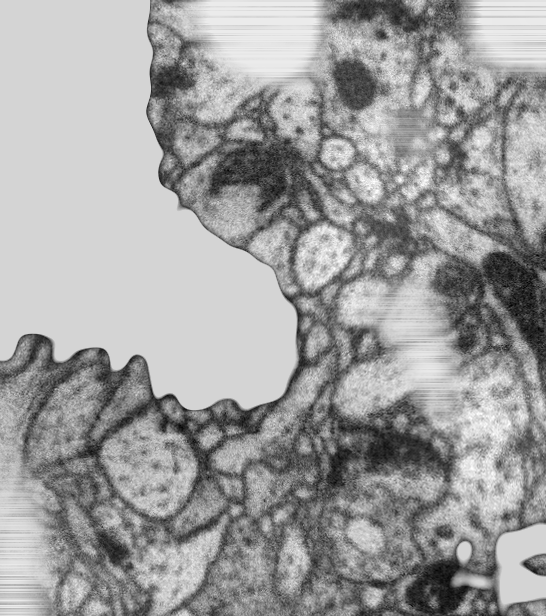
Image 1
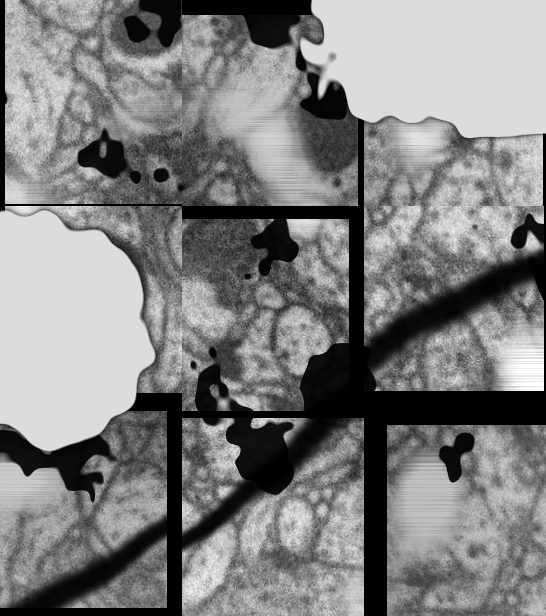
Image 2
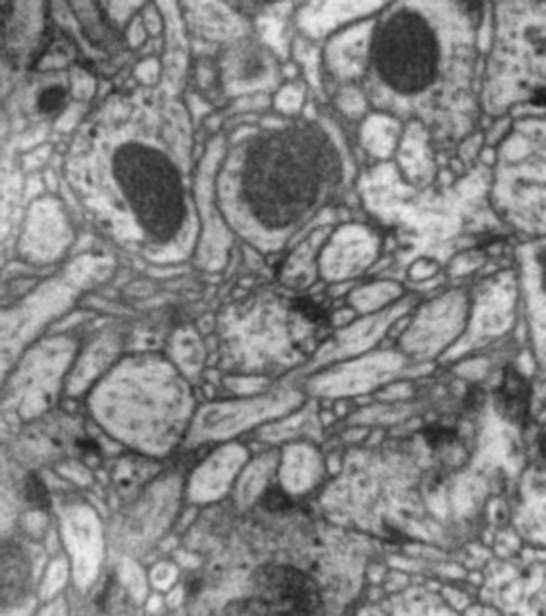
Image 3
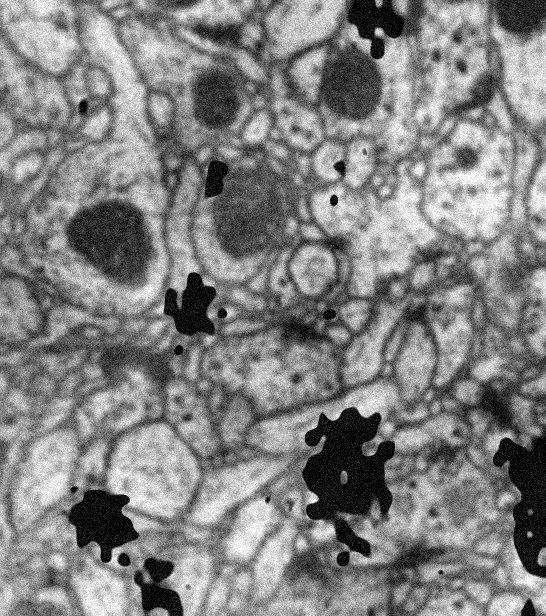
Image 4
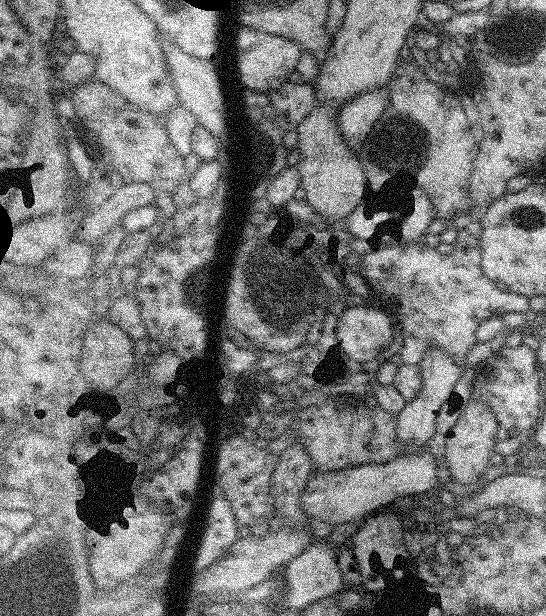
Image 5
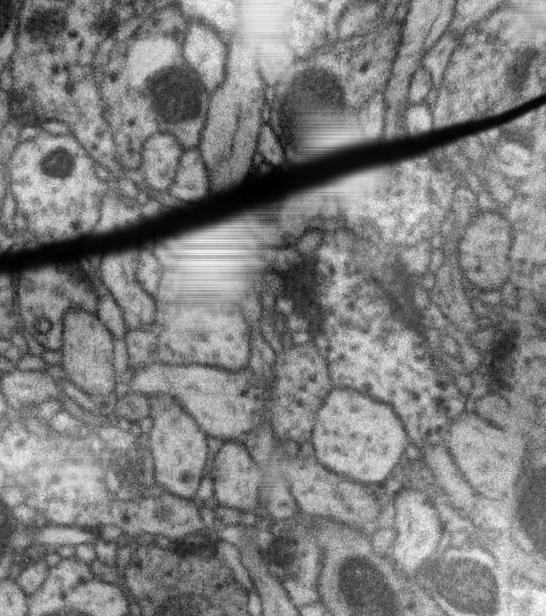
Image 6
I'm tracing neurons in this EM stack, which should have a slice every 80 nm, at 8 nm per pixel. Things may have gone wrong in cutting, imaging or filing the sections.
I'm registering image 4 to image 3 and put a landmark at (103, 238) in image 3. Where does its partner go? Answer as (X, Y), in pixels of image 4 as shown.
(75, 312)

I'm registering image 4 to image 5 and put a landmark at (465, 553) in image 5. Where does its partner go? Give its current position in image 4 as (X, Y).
(409, 491)

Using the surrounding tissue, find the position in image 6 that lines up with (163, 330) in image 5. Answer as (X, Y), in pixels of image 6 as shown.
(430, 228)

